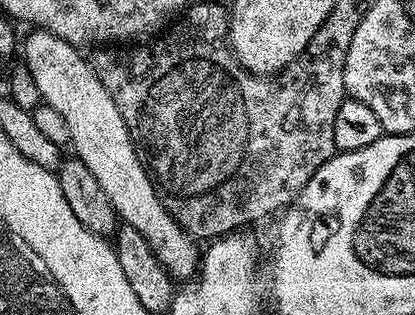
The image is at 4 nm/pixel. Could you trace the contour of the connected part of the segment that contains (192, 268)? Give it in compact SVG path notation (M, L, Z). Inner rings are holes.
M43 30L29 32L32 33L25 40L23 37L22 40L23 63L28 65L30 74L34 76L34 80L38 84L43 103L54 106L54 110L58 110L58 114L62 114L62 118L66 121L66 127L70 129L71 147L76 147L75 155L82 162L86 162L86 166L93 172L94 178L98 178L102 190L106 190L106 198L110 198L110 202L114 206L117 217L124 224L134 226L134 230L138 230L142 234L142 238L146 238L146 242L150 242L150 250L154 250L158 262L162 262L168 275L177 281L184 280L180 282L191 281L198 271L201 258L198 248L196 252L197 241L189 236L184 231L184 227L166 210L164 200L162 196L159 196L161 193L158 191L157 185L149 176L144 163L141 162L135 146L132 145L130 130L126 126L114 98L110 98L106 86L102 86L102 82L96 76L96 71L92 69L86 56L80 53L83 51L77 45L67 44L62 38Z

